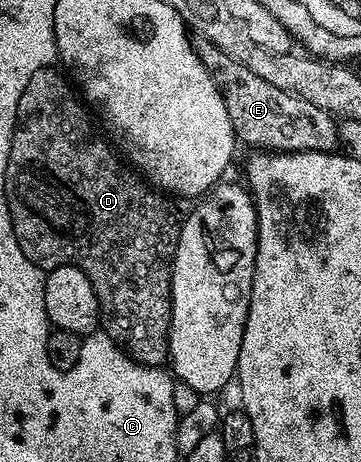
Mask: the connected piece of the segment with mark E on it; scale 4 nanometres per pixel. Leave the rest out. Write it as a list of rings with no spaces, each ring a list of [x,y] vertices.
[[[202,41],[197,51],[223,93],[229,122],[233,122],[235,135],[242,143],[244,140],[252,144],[252,149],[269,152],[334,152],[340,147],[339,124],[330,112],[313,106],[313,102],[305,102],[297,94],[277,90],[277,86],[257,78],[241,62],[233,62],[233,58],[221,54],[213,42]]]

